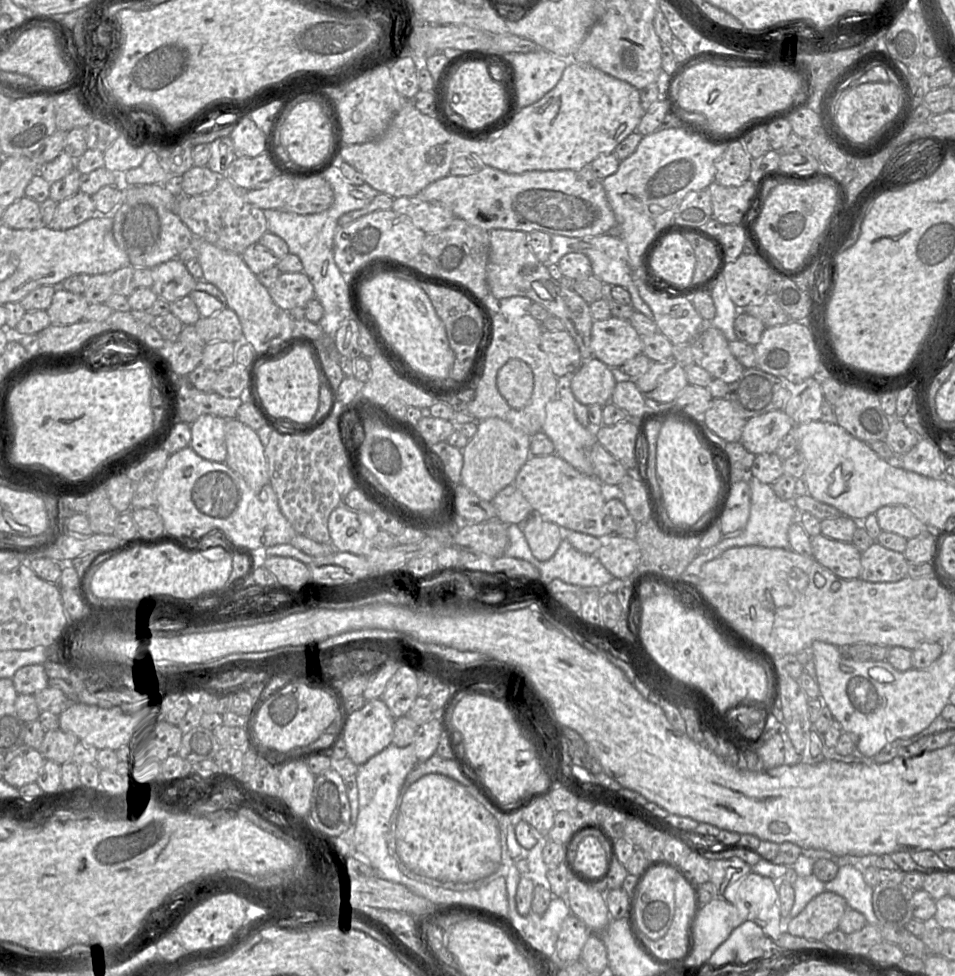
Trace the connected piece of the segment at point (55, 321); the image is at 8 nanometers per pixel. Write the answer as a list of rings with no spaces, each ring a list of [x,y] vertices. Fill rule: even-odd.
[[[56,289],[46,312],[51,325],[69,325],[81,321],[87,308],[88,302],[83,294]]]

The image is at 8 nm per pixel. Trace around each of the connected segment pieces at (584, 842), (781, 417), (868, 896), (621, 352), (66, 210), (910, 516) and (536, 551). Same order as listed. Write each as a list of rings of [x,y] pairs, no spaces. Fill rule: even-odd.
[[[596,832],[584,833],[574,857],[577,870],[590,877],[601,876],[607,866],[606,848],[602,838]]]
[[[782,410],[748,418],[743,427],[740,442],[751,453],[773,453],[780,441],[794,429],[794,422]]]
[[[851,865],[841,866],[836,877],[825,883],[825,891],[843,897],[849,908],[864,915],[868,924],[879,926],[872,905],[873,889],[863,878],[863,873]]]
[[[610,316],[594,320],[591,331],[591,350],[594,358],[610,368],[620,368],[642,353],[642,337],[629,320]]]
[[[78,191],[57,203],[54,217],[49,223],[52,229],[67,230],[80,225],[96,215],[91,196]]]
[[[886,505],[875,512],[882,531],[893,532],[911,539],[928,529],[913,511],[904,505]]]
[[[534,513],[522,524],[522,531],[532,555],[541,562],[551,559],[564,539],[558,525]]]

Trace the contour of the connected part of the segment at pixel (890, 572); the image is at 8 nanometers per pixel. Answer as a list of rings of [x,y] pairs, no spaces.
[[[876,541],[861,553],[860,579],[867,582],[897,582],[908,576],[903,553],[892,551]]]

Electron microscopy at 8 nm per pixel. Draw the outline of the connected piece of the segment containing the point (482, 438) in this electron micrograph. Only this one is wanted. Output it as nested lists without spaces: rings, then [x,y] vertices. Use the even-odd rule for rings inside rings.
[[[499,418],[477,421],[478,429],[462,450],[461,484],[485,501],[492,501],[515,478],[530,457],[530,437]]]

